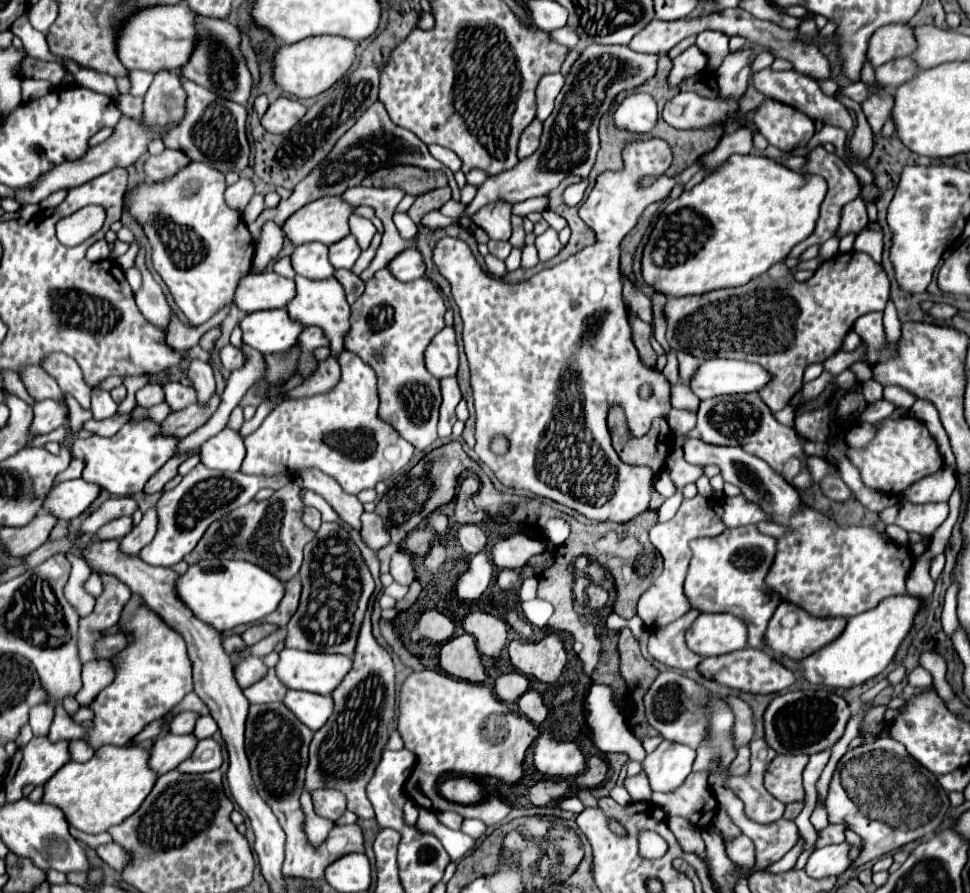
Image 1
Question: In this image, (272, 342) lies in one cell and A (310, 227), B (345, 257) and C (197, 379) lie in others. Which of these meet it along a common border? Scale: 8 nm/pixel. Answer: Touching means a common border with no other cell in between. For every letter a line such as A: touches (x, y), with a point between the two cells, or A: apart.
A: apart
B: apart
C: apart

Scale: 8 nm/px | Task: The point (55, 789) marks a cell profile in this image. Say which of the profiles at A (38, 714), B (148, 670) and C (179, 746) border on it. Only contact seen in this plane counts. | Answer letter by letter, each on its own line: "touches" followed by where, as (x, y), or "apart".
A: apart
B: touches (114, 745)
C: touches (150, 764)

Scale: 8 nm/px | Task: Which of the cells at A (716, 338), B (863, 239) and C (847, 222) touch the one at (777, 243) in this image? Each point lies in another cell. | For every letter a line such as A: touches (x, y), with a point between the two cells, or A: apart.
A: touches (728, 287)
B: apart
C: apart

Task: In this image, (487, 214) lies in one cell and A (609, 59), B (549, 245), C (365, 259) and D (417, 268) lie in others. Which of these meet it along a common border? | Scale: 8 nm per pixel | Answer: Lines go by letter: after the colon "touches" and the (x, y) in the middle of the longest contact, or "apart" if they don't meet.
A: touches (491, 204)
B: apart
C: apart
D: apart

